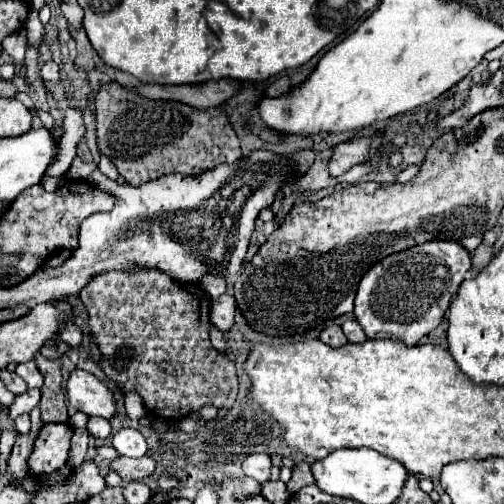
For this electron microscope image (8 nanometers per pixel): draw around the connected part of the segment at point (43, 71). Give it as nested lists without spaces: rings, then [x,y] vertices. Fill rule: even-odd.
[[[46,62],[43,67],[41,67],[39,75],[44,82],[59,83],[59,81],[61,81],[59,70],[59,65],[56,62]]]

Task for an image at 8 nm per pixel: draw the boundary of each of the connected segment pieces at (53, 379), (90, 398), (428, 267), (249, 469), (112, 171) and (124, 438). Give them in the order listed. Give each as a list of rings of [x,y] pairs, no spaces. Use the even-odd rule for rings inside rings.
[[[37,353],[35,363],[41,371],[41,375],[45,377],[45,385],[41,387],[41,419],[43,423],[67,423],[69,415],[67,415],[67,405],[65,405],[65,393],[63,393],[63,377],[61,377],[61,367],[57,361],[47,361],[45,357],[41,357]]]
[[[83,369],[71,371],[67,379],[67,399],[77,411],[87,415],[99,415],[105,419],[115,415],[113,393],[95,375]]]
[[[429,241],[393,253],[373,265],[359,283],[355,297],[355,317],[369,339],[399,339],[417,345],[443,319],[465,273],[471,269],[467,251],[455,241]]]
[[[255,453],[255,455],[247,455],[243,461],[243,471],[247,477],[257,479],[259,483],[269,479],[269,471],[271,471],[271,457],[267,453]]]
[[[101,154],[98,169],[111,180],[117,181],[120,177],[118,170],[112,163],[111,159],[104,154]]]
[[[123,427],[119,433],[115,433],[113,447],[117,449],[119,455],[125,455],[125,457],[141,457],[147,453],[145,437],[141,435],[139,429],[133,429],[133,427]]]

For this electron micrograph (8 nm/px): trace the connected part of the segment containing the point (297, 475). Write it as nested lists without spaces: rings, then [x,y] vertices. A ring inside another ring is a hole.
[[[301,461],[297,463],[293,469],[291,469],[291,481],[287,483],[287,491],[289,493],[297,493],[299,489],[303,489],[305,485],[313,485],[315,483],[315,477],[313,477],[313,471],[311,471],[311,463],[307,461]]]

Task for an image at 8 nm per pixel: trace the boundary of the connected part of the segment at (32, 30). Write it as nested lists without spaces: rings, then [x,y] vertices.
[[[35,11],[29,13],[25,29],[27,29],[27,45],[37,51],[41,47],[43,39],[45,39],[45,25],[41,23],[41,19],[39,19],[39,15]]]

